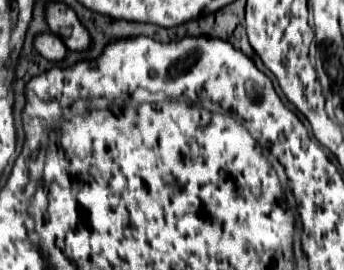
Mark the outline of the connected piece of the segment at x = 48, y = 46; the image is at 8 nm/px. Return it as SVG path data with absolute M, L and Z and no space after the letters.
M43 33L43 35L35 37L35 47L49 61L63 61L67 55L67 47L53 33Z

